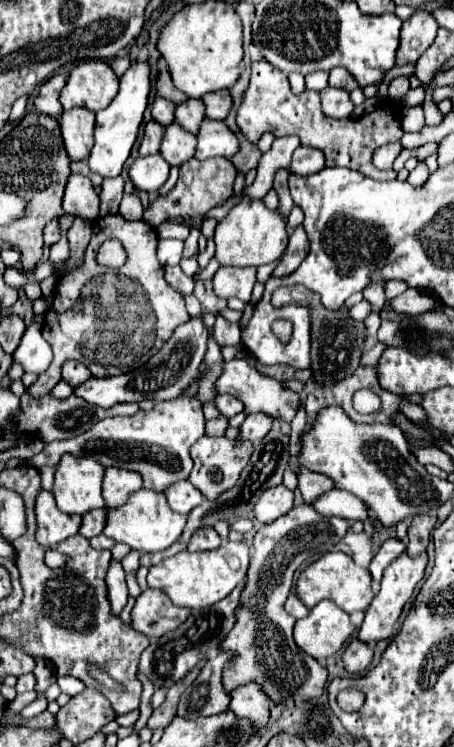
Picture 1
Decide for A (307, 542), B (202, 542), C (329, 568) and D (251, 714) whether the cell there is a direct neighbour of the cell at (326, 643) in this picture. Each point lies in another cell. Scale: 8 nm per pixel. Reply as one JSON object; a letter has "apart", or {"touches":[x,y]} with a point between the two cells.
{"A":{"touches":[301,648]},"B":"apart","C":{"touches":[333,603]},"D":"apart"}

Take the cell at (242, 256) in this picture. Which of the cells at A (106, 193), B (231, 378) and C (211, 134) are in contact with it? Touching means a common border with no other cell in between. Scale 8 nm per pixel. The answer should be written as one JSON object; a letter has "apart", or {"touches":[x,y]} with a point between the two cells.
{"A":"apart","B":"apart","C":"apart"}

